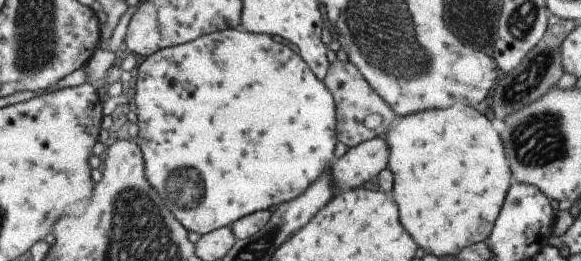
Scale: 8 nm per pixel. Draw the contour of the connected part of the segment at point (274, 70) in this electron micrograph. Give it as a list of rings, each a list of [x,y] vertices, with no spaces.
[[[240,28],[222,29],[222,31],[197,37],[189,42],[159,49],[144,58],[144,61],[136,68],[136,81],[132,92],[132,102],[135,105],[138,133],[135,136],[135,144],[140,148],[143,164],[144,179],[148,185],[158,193],[160,199],[170,207],[172,215],[178,219],[178,223],[187,229],[200,235],[214,231],[215,229],[230,226],[237,219],[248,214],[267,210],[272,205],[286,203],[318,179],[318,175],[329,169],[334,160],[334,145],[336,145],[336,118],[335,105],[330,92],[324,84],[306,67],[299,54],[289,50],[286,45],[274,41],[266,34],[248,33]]]

